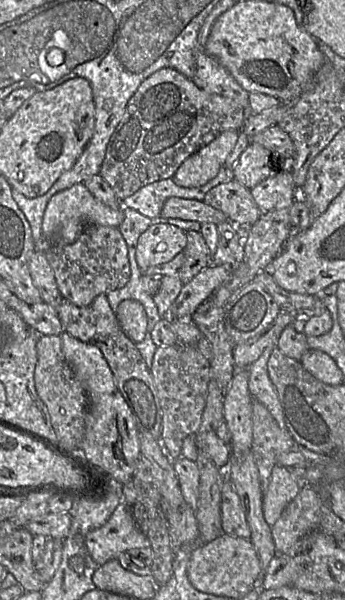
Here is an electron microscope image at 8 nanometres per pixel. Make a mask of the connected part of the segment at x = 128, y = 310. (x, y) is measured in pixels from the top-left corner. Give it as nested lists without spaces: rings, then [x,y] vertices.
[[[136,300],[120,302],[115,312],[123,333],[135,344],[148,334],[147,316],[144,307]]]

